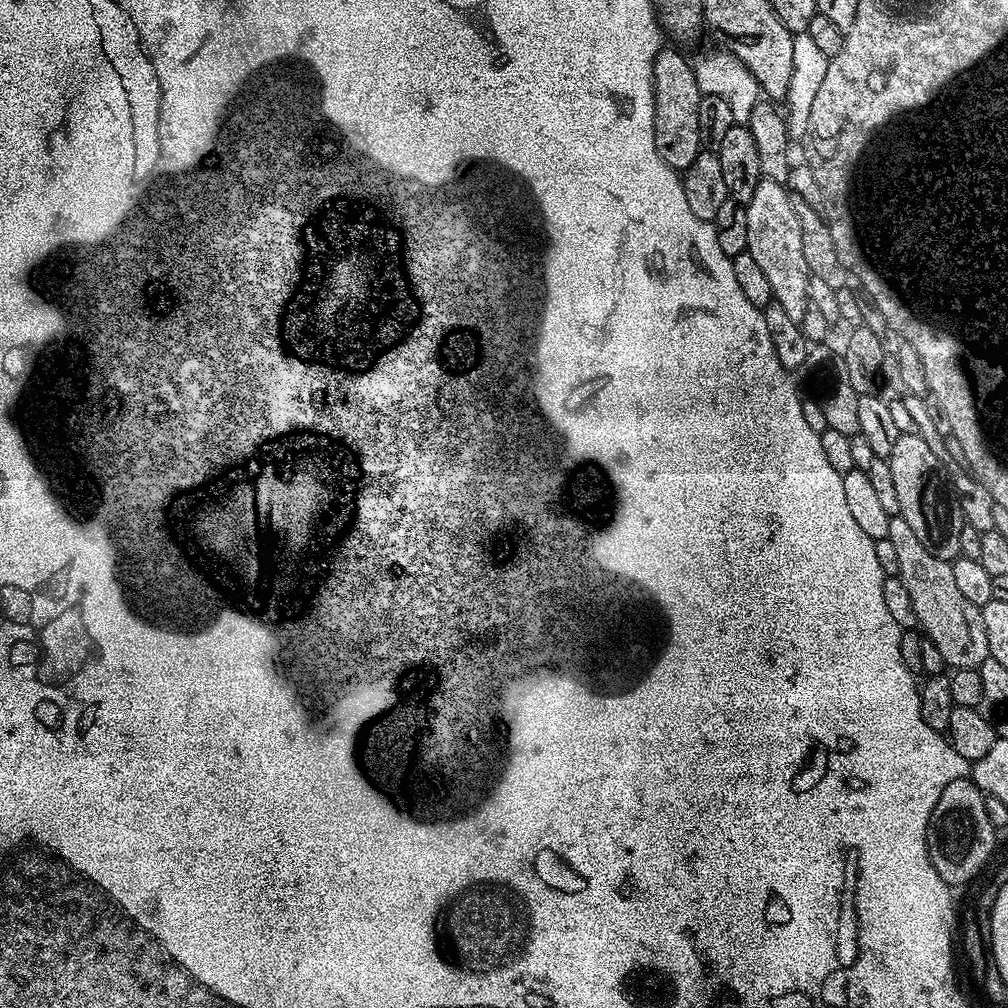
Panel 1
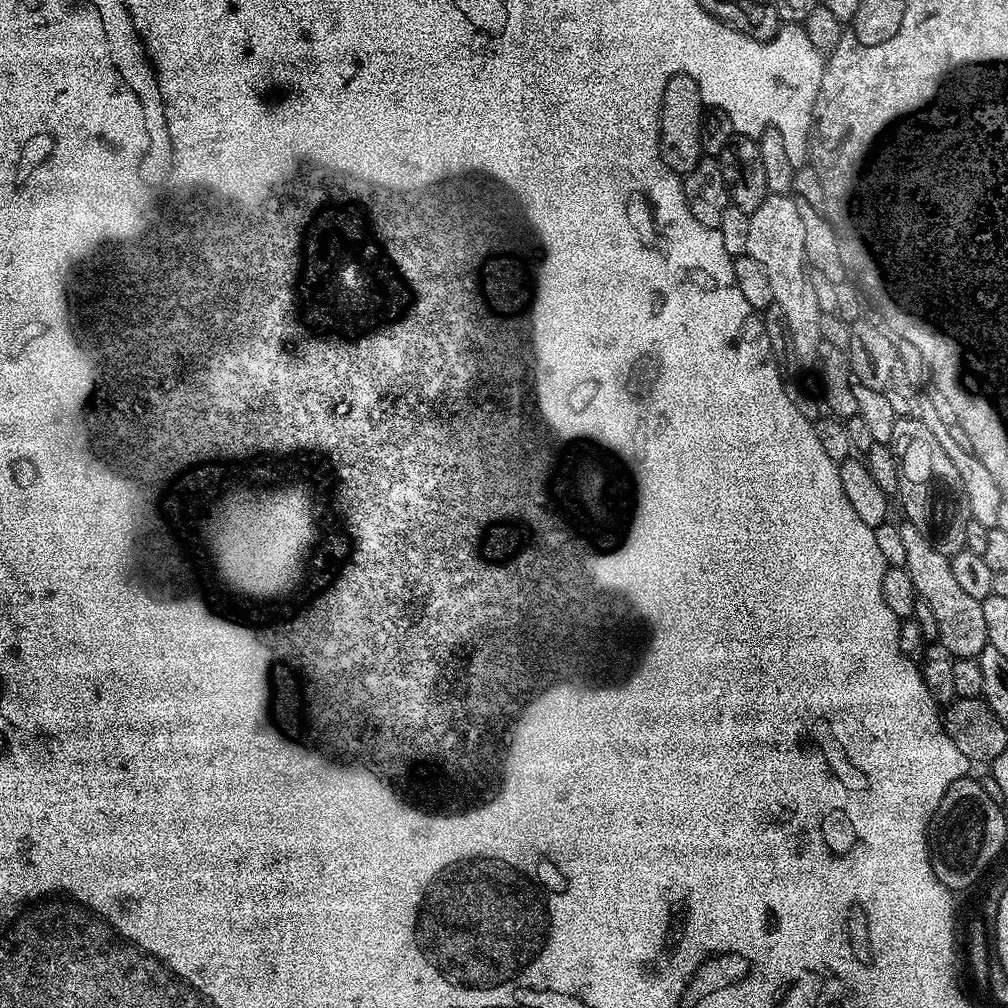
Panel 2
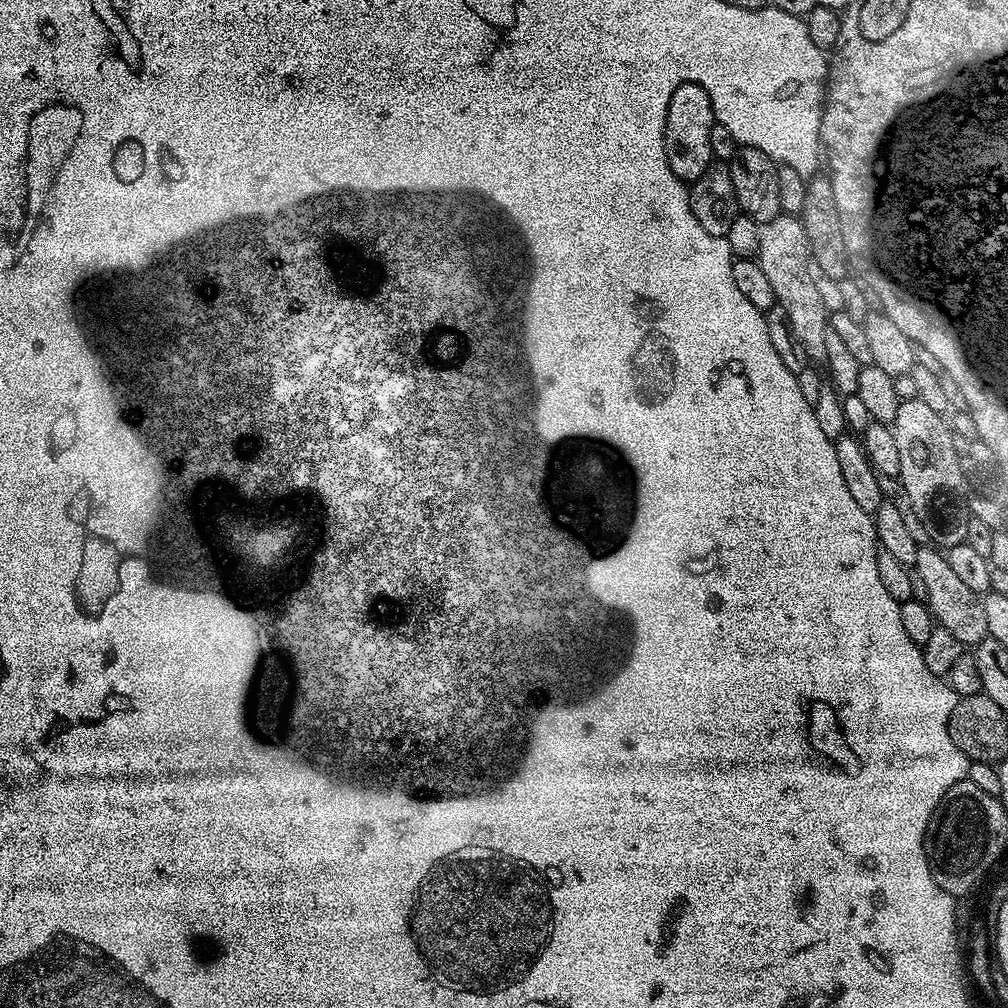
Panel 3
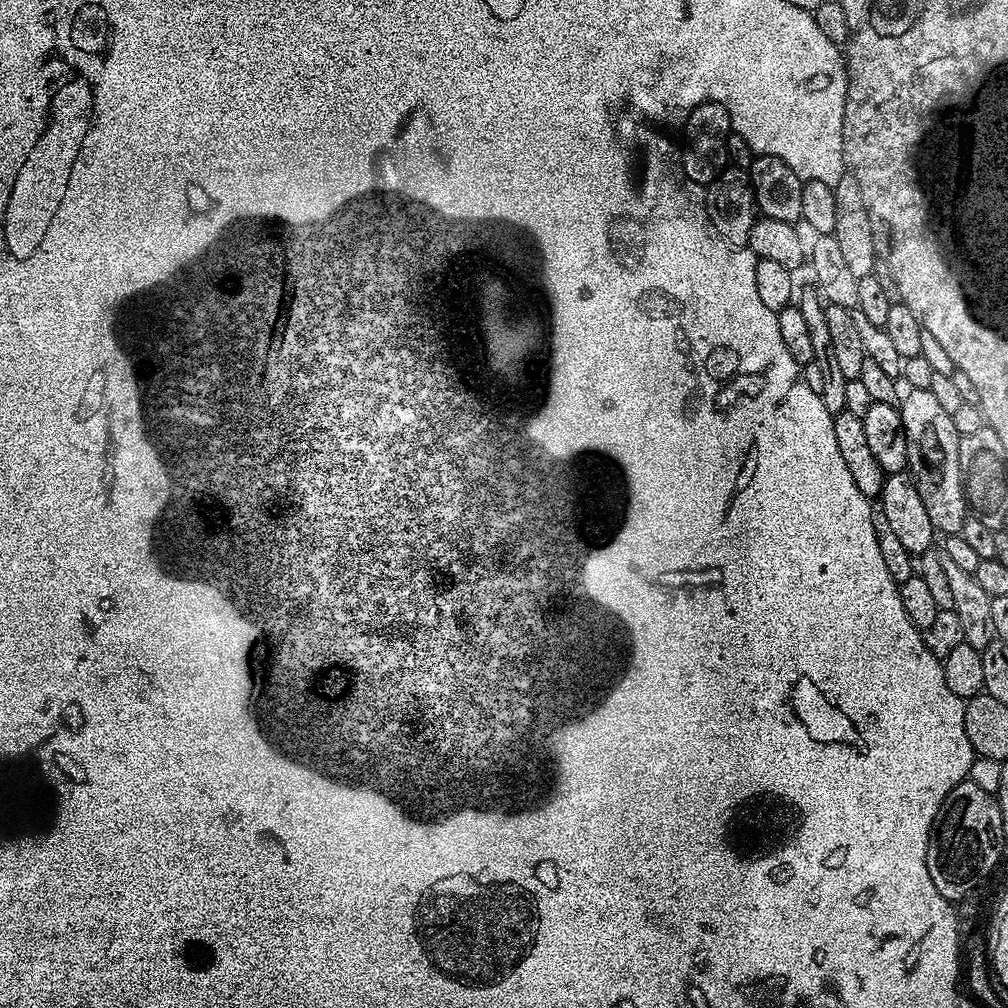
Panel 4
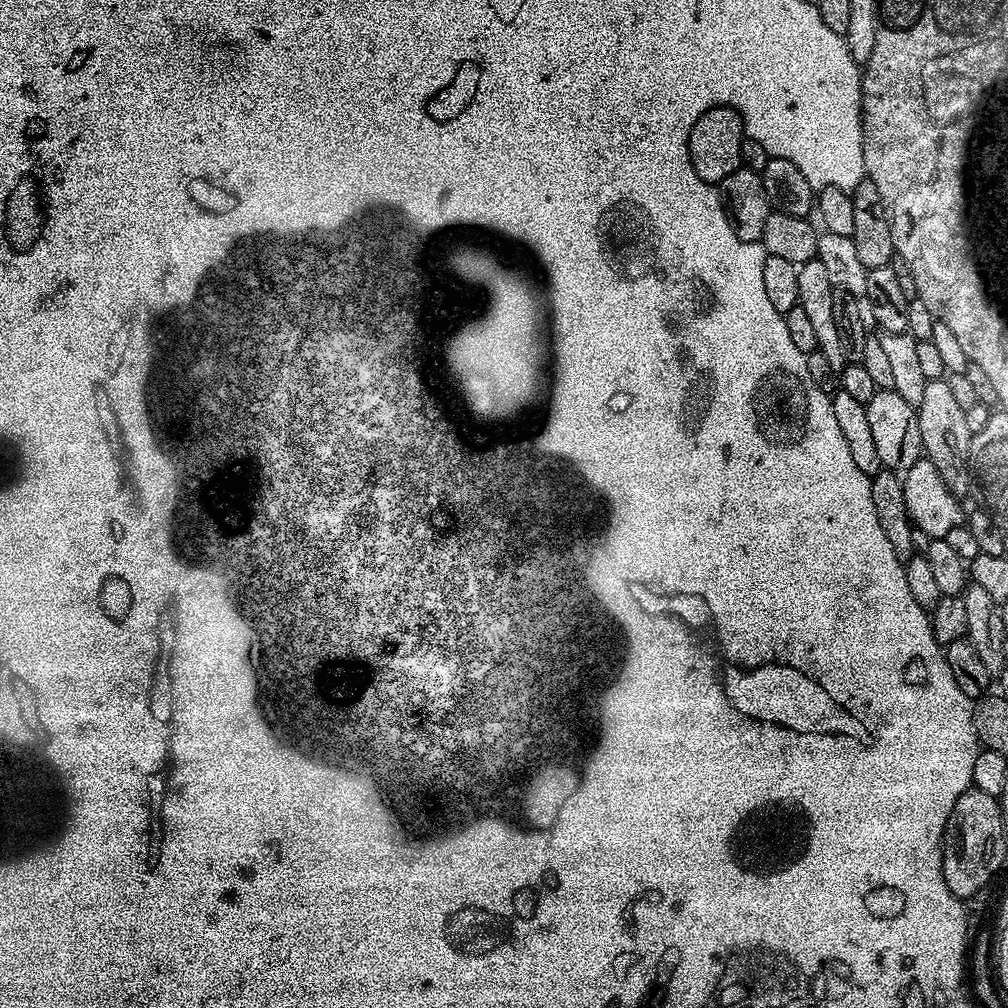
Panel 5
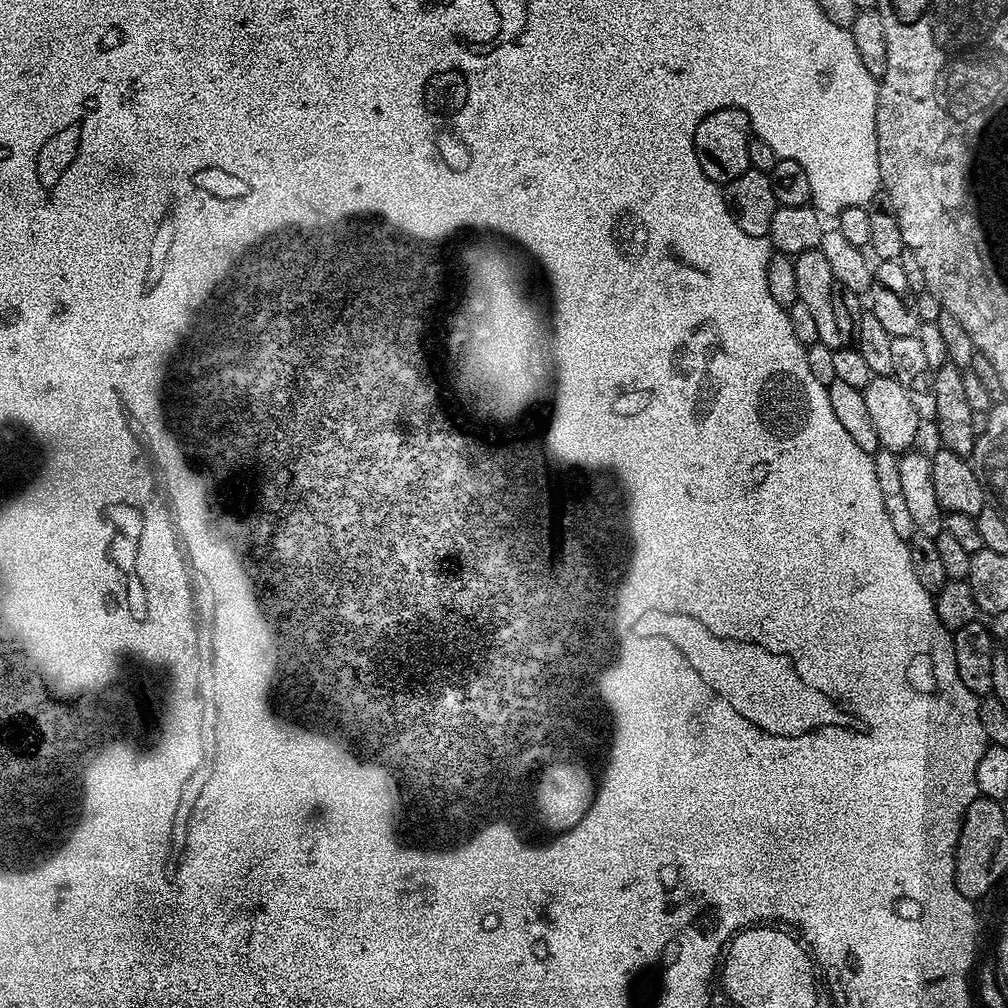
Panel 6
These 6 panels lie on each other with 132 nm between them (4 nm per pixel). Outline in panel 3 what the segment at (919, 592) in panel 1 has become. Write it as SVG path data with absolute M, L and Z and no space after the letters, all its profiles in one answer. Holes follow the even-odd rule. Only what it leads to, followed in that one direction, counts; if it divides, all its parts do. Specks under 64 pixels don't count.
M939 547L918 548L914 576L919 587L924 587L923 599L939 627L950 630L950 634L954 634L954 638L958 638L958 642L965 646L975 646L988 636L986 610L981 597L956 577L947 555Z

